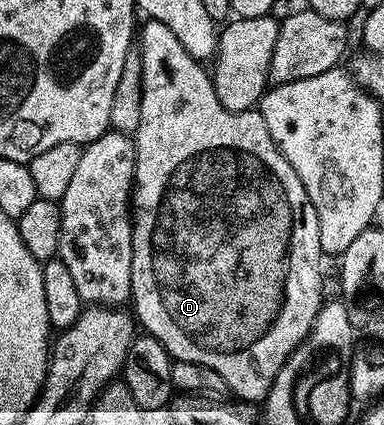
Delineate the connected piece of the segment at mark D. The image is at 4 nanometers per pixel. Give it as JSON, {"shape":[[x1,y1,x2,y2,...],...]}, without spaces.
{"shape":[[147,21,146,27,141,27,140,42,142,38,142,46,140,45,140,53,142,56,142,99,140,100,140,128,132,137,134,139,134,189,132,191,132,221,134,224,134,235,132,236,132,284,130,285,130,296,132,299,133,313,136,315,136,322,139,327,142,326,149,337,156,339,158,343,164,347,170,354,171,359,180,362,191,362,192,364,200,364,204,368,212,368,212,372,216,372,216,376,220,376,220,380,224,380,227,391,235,399,241,400,246,404,258,404,266,397,266,393,272,388,272,384,276,380,276,376,282,370,282,365,290,358,290,355,299,349,298,345,301,342,305,343,310,337,310,329,314,327,314,320,318,316,318,311,324,305,324,297,322,298,322,261,324,255,320,248,320,224,316,216,316,208,312,208,312,200,308,200,308,192,304,192,304,184,300,184,300,176,296,176,296,172,292,168,292,164,288,164,288,160,278,151,278,145,272,140,272,136,268,132,268,124,264,124,264,116,257,108,245,110,244,112,228,112,228,108,224,108,224,104,220,104,220,100,214,91,214,79,211,71,206,70,199,59,193,58,188,52,184,52,184,44,180,44,180,40,176,40,174,33,159,22]]}

